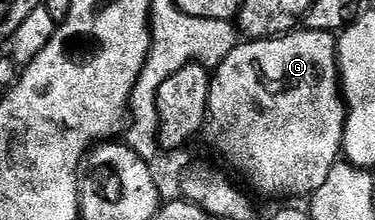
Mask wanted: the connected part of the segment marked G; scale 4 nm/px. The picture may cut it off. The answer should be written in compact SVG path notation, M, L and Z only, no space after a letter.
M297 28L290 34L282 34L278 38L257 38L241 41L222 60L220 66L215 67L212 74L212 87L208 101L208 115L206 130L212 133L212 142L220 149L220 154L257 190L260 194L269 194L272 198L300 198L316 193L322 184L326 184L326 176L330 176L330 168L341 157L344 148L344 120L346 107L342 97L342 70L338 65L338 38L335 33L326 30L310 30Z

